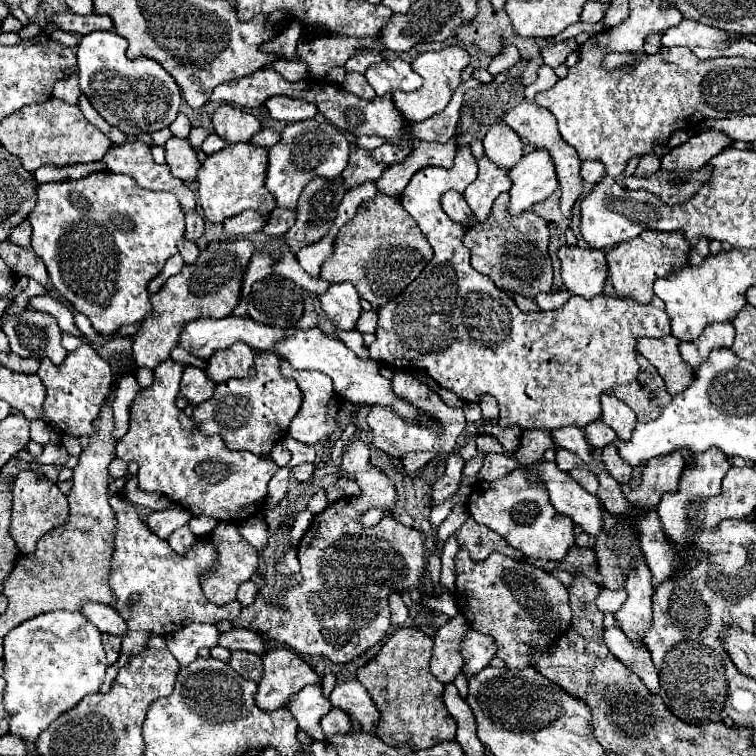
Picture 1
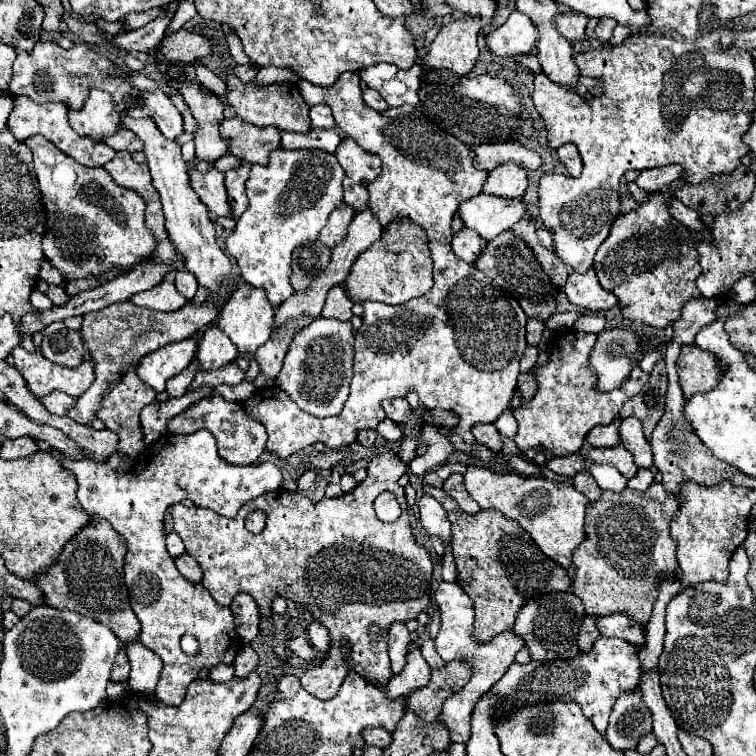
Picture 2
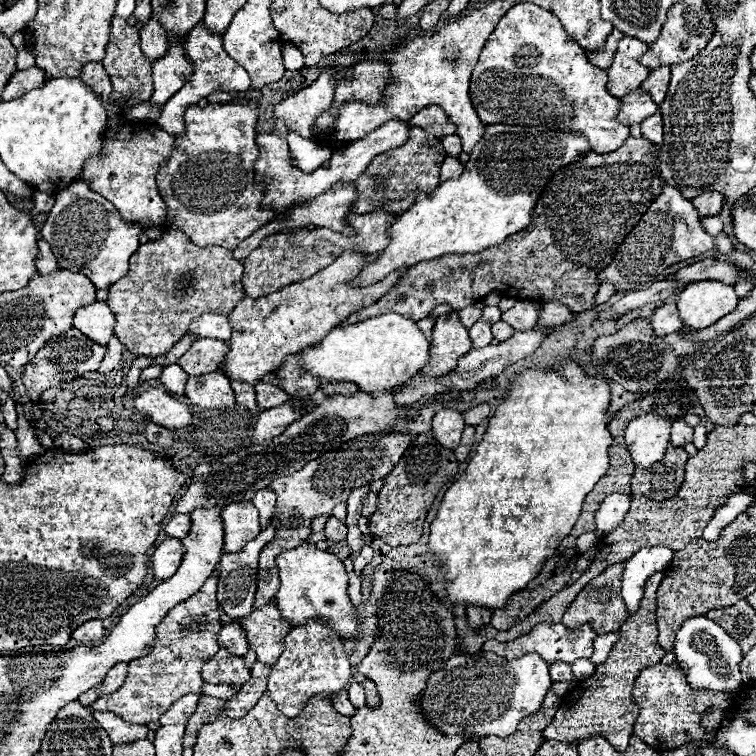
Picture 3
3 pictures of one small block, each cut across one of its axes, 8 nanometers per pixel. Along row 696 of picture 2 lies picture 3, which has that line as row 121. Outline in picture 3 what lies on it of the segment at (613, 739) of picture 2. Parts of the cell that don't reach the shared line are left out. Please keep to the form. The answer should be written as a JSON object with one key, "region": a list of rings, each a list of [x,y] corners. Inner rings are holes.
{"region":[[[636,88],[620,98],[618,120],[622,124],[632,126],[632,124],[640,124],[642,120],[652,116],[654,112],[658,112],[658,106],[654,104],[654,100],[642,88]]]}

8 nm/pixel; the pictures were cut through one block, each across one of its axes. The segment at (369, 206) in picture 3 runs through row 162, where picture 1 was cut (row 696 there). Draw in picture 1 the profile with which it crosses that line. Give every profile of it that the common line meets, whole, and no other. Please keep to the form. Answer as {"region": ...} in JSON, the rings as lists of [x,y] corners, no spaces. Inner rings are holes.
{"region":[[[398,628],[388,636],[376,658],[356,670],[358,682],[368,690],[380,712],[376,736],[390,746],[408,744],[416,750],[424,750],[436,746],[438,742],[454,740],[456,720],[448,714],[442,702],[444,684],[430,672],[432,648],[434,640],[420,630]]]}

